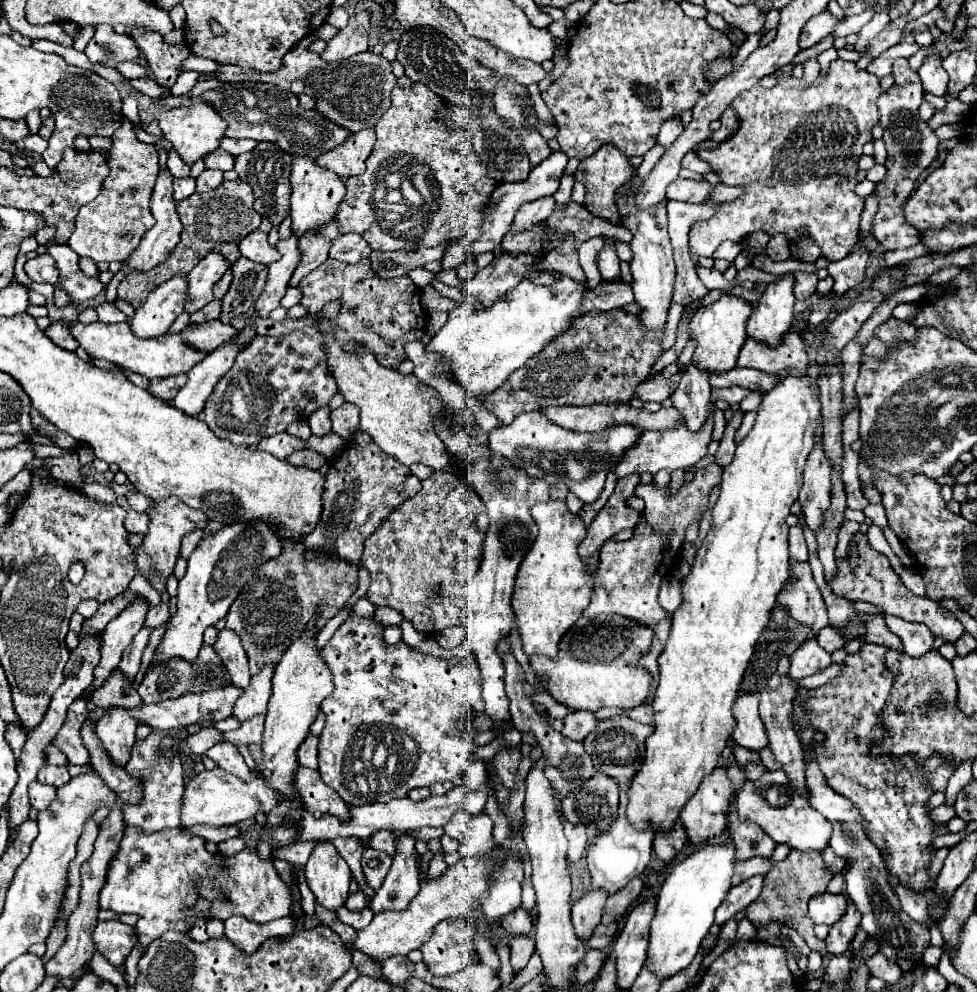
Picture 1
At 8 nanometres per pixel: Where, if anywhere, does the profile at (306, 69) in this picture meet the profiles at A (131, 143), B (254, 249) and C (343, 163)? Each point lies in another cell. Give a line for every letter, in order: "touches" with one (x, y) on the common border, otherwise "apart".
A: apart
B: apart
C: touches (362, 128)

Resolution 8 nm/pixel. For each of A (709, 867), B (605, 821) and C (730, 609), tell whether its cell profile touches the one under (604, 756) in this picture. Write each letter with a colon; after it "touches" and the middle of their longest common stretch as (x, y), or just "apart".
A: apart
B: touches (608, 776)
C: touches (643, 757)

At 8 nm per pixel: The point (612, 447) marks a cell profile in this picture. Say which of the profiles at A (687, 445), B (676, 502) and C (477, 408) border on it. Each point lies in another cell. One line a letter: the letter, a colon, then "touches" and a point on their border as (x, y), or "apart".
A: touches (630, 446)
B: apart
C: touches (492, 428)

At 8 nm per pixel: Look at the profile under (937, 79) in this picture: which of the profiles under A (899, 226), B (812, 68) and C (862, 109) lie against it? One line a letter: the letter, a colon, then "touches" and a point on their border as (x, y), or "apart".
A: touches (920, 81)
B: apart
C: apart

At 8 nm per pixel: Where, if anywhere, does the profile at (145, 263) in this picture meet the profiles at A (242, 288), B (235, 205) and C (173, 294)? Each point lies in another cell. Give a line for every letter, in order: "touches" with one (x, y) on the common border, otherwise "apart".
A: apart
B: touches (166, 258)
C: apart

